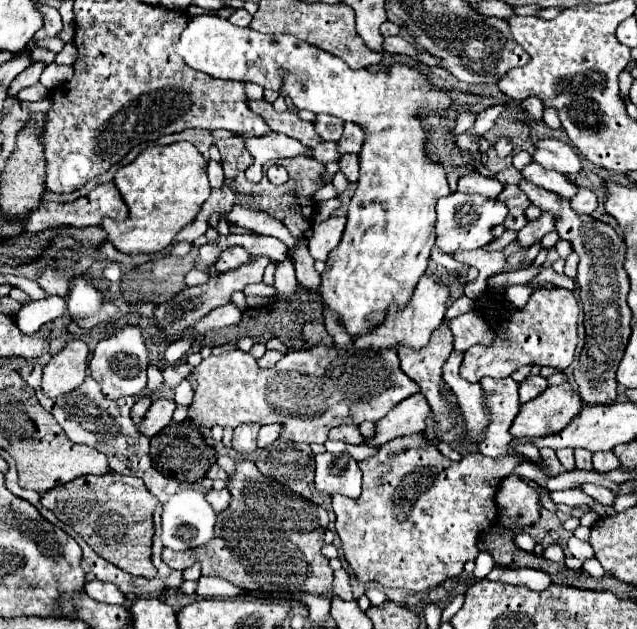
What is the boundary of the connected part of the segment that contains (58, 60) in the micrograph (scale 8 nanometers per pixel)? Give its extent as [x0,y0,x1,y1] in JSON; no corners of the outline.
[55,42,77,64]

